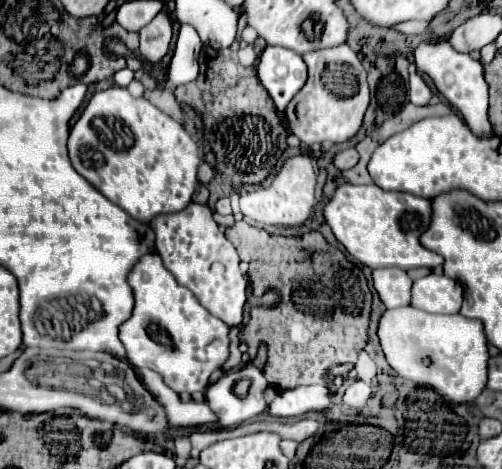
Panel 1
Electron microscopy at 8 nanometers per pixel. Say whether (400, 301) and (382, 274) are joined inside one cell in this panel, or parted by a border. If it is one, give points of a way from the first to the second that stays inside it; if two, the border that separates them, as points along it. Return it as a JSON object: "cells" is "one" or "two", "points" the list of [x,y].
{"cells":"one","points":[[390,296]]}

